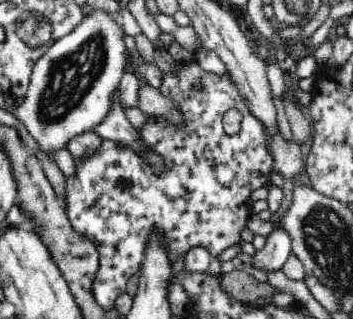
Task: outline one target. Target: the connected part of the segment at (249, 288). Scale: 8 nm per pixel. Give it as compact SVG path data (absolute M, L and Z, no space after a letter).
M238 265L234 271L222 275L222 286L228 294L240 302L253 302L258 297L281 294L283 291L272 286L264 276L249 268Z

